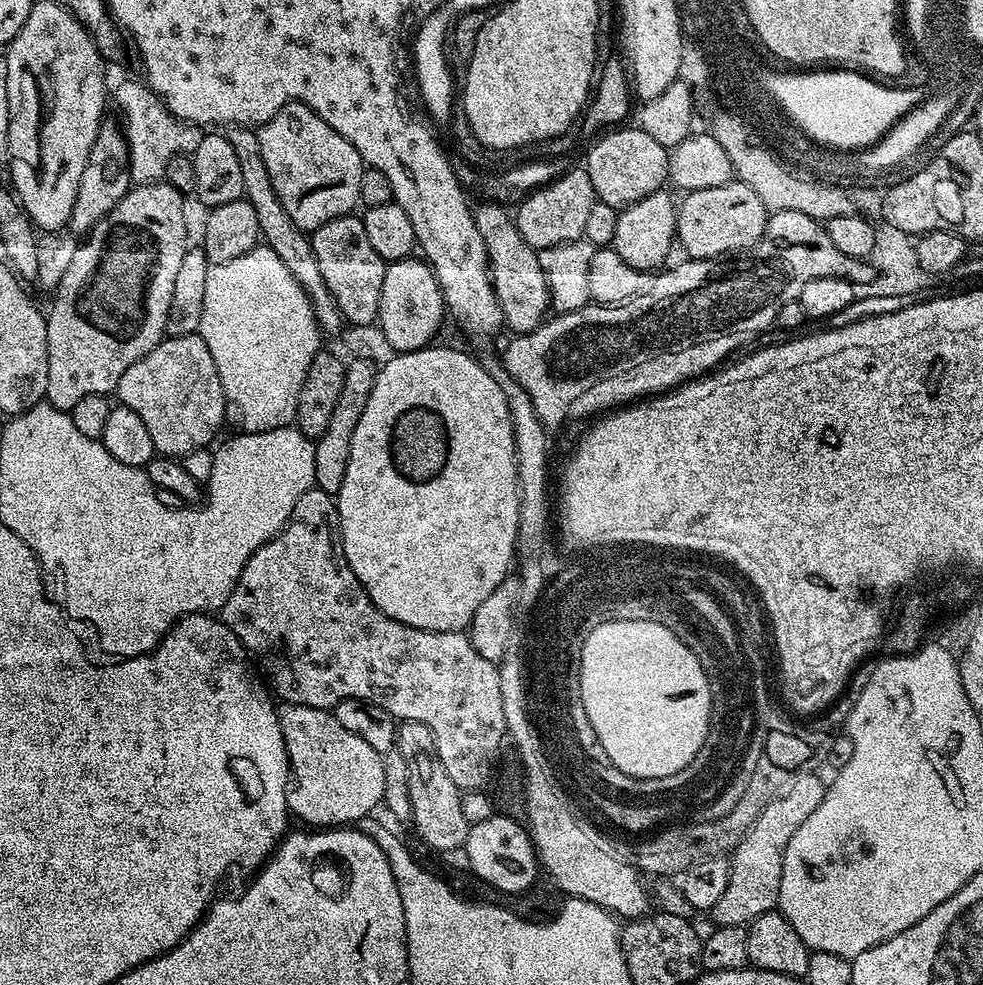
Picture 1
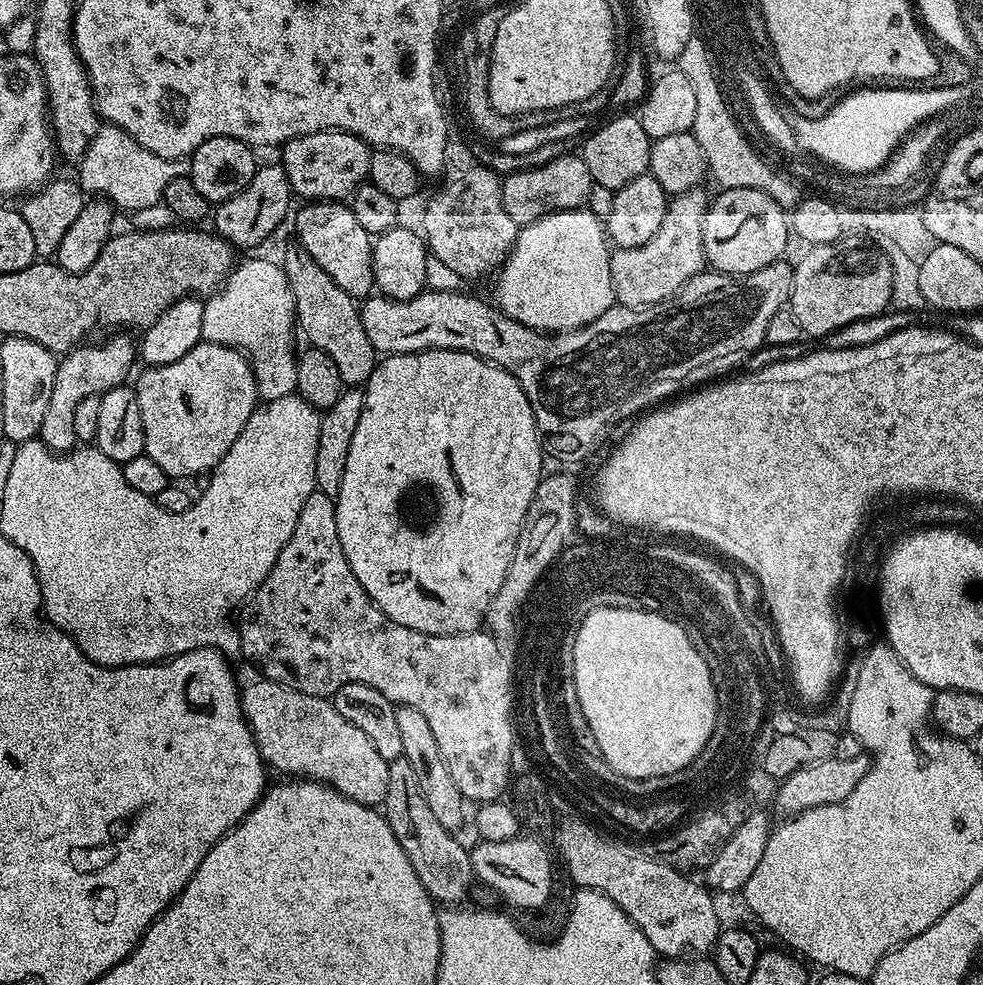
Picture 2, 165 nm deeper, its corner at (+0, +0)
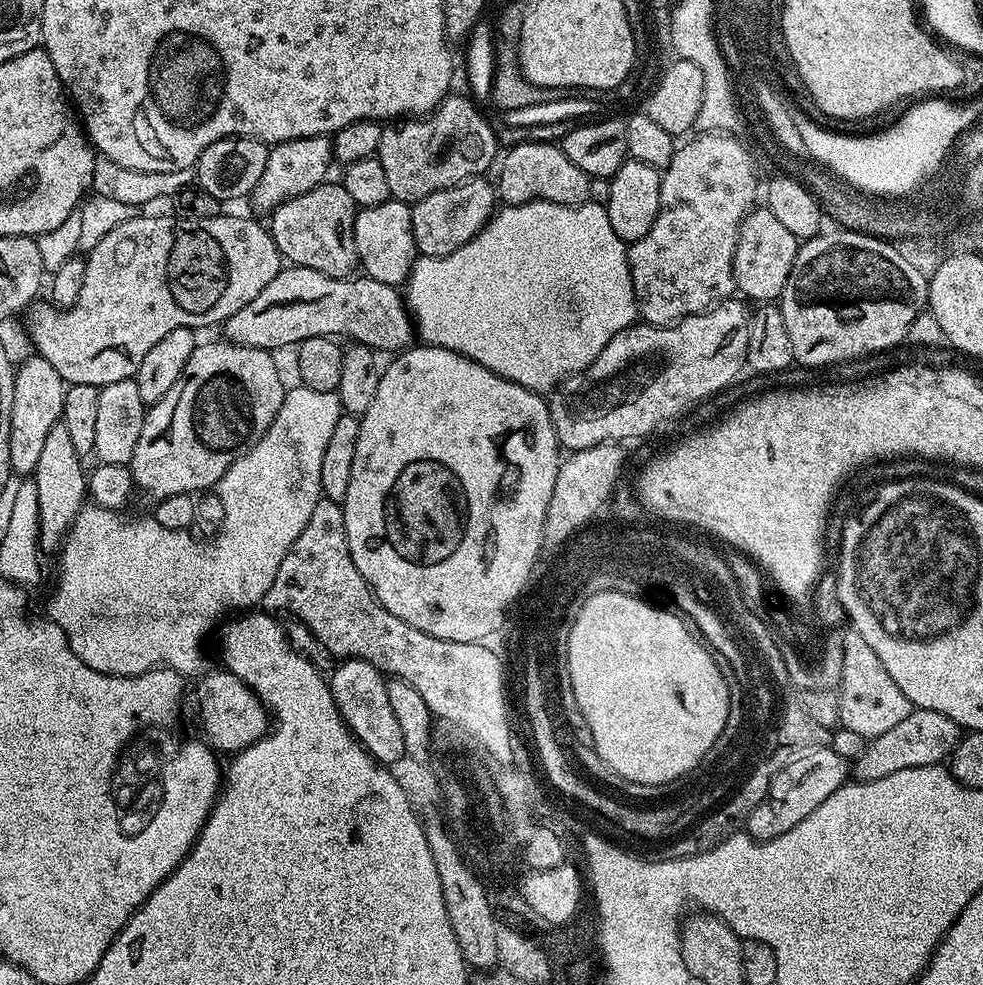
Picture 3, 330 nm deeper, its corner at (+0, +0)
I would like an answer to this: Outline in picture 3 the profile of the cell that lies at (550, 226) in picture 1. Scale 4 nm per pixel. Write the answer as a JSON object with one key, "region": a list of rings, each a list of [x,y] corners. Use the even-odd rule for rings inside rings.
{"region":[[[519,144],[507,149],[499,161],[498,196],[505,205],[528,204],[532,200],[549,200],[555,204],[583,204],[588,200],[589,176],[556,144]]]}

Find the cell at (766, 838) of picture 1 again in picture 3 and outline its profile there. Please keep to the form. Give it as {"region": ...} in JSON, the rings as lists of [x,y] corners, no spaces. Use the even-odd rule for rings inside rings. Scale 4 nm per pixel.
{"region":[[[913,707],[908,716],[898,722],[898,726],[886,730],[886,734],[871,737],[865,743],[863,754],[854,762],[855,779],[877,780],[886,778],[886,774],[898,774],[898,770],[941,763],[951,757],[961,735],[960,725],[946,718],[946,714],[938,714],[938,710]]]}

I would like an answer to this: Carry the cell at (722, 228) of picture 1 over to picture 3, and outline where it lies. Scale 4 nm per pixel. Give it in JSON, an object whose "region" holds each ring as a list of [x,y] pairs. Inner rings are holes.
{"region":[[[766,206],[753,207],[740,223],[740,233],[734,250],[732,269],[736,292],[749,301],[779,301],[786,286],[786,278],[792,269],[797,247],[796,236],[790,234],[790,230],[786,230],[786,226],[782,226],[782,222],[778,222],[778,218],[774,218],[774,214],[770,214]]]}

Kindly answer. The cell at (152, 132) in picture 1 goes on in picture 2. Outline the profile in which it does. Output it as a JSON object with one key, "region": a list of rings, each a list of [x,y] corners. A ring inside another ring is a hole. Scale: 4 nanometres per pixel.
{"region":[[[109,123],[101,125],[94,138],[88,141],[78,167],[76,178],[85,193],[106,197],[117,209],[134,212],[158,206],[163,201],[167,183],[191,173],[191,163],[187,159],[166,160],[146,150],[120,127]]]}

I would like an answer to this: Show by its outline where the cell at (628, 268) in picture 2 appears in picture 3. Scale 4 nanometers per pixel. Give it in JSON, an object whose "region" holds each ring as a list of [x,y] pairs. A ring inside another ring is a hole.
{"region":[[[718,131],[700,134],[697,137],[697,140],[692,140],[689,144],[681,143],[677,147],[674,158],[669,162],[668,167],[663,169],[660,178],[660,209],[658,210],[658,218],[654,218],[654,226],[650,226],[650,230],[642,238],[633,240],[627,245],[630,278],[632,279],[634,294],[636,295],[636,310],[639,319],[645,324],[659,324],[661,326],[675,324],[676,321],[683,320],[686,316],[693,316],[699,312],[708,311],[713,304],[729,299],[736,292],[734,270],[732,269],[734,250],[738,242],[740,223],[744,221],[745,216],[752,211],[757,203],[756,168],[752,165],[752,156],[748,153],[747,146],[736,137],[736,134],[725,134]]]}

